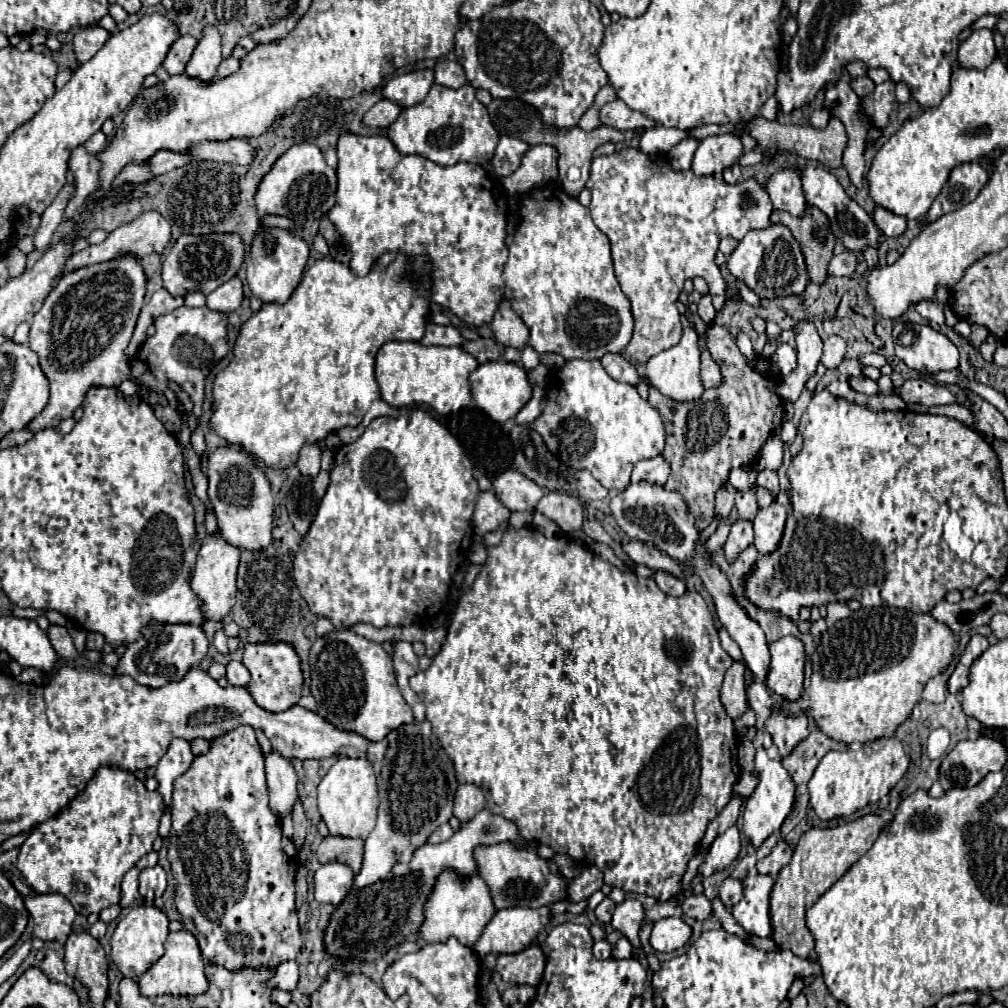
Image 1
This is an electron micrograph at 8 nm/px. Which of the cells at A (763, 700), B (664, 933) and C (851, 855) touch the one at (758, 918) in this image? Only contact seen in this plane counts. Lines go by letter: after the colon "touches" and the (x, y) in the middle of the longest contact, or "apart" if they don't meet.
A: apart
B: apart
C: touches (769, 908)

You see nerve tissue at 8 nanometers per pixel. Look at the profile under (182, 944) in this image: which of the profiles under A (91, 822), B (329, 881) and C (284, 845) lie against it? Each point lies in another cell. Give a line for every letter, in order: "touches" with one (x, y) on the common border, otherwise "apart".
A: apart
B: apart
C: touches (197, 943)

